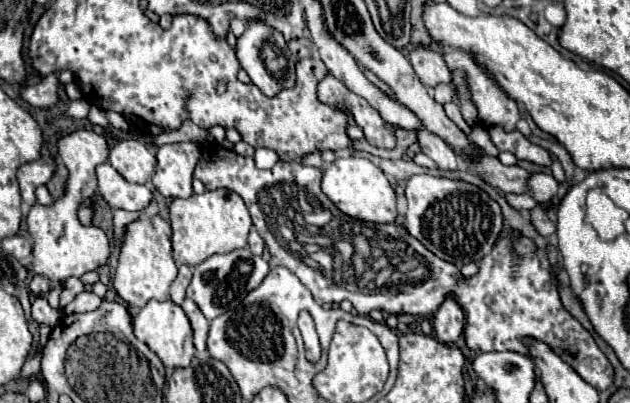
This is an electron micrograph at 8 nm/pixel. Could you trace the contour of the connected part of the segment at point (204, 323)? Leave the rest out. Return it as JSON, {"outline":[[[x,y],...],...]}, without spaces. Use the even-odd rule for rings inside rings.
{"outline":[[[185,299],[183,301],[183,311],[187,313],[191,327],[195,331],[195,349],[197,351],[207,351],[207,333],[209,333],[209,321],[205,319],[205,315],[201,313],[201,309],[197,307],[197,303],[193,303],[193,299]]]}

